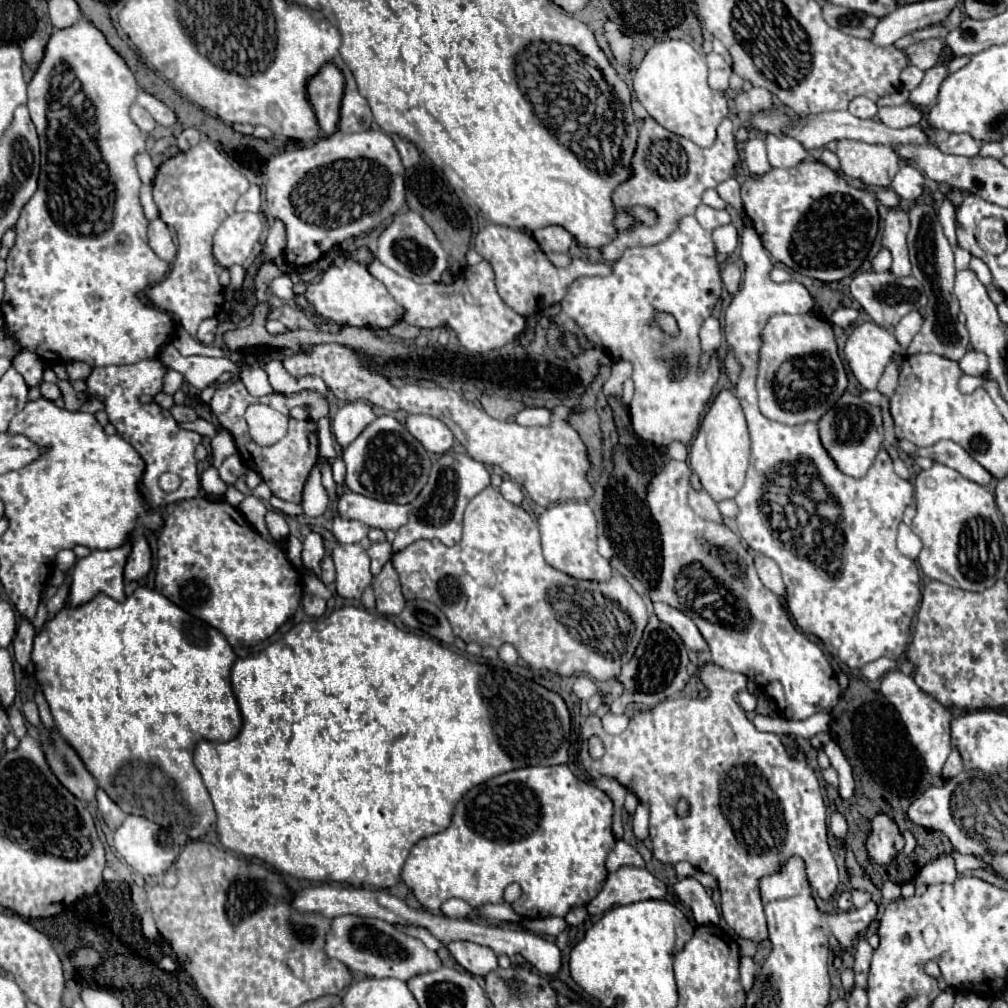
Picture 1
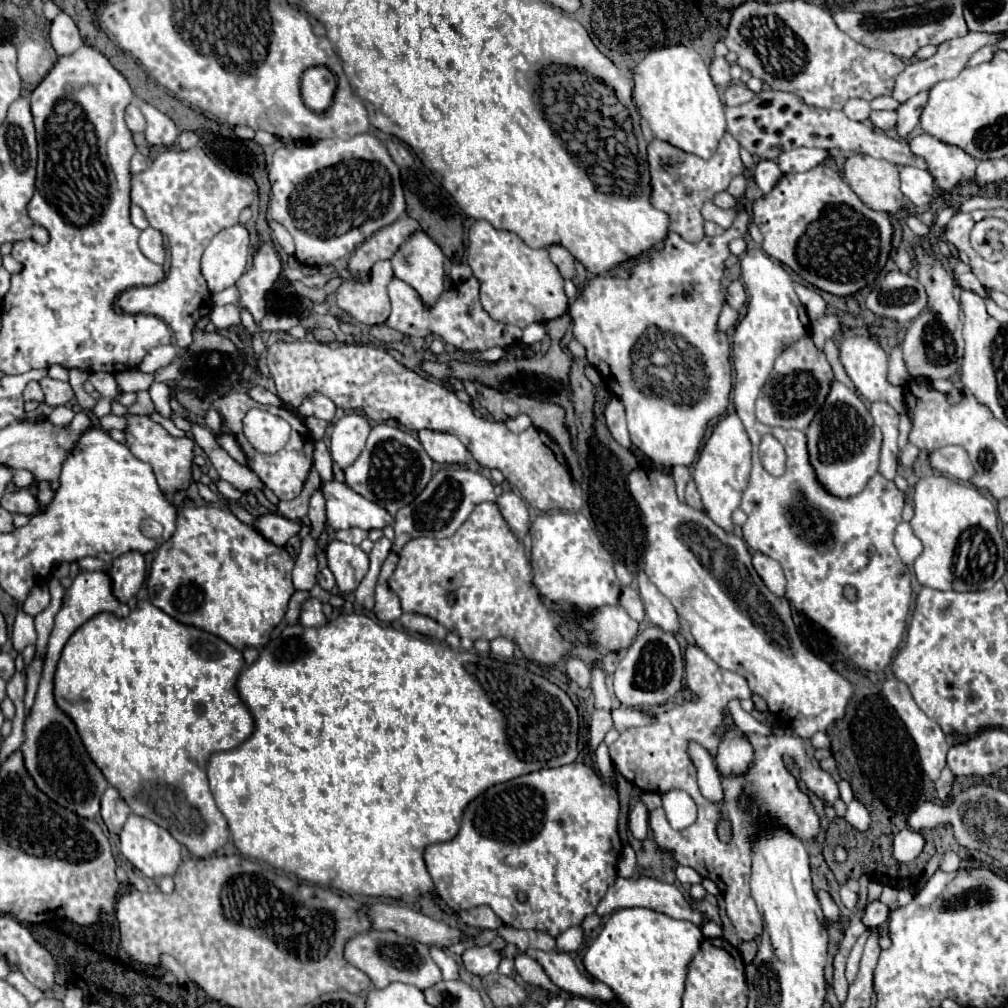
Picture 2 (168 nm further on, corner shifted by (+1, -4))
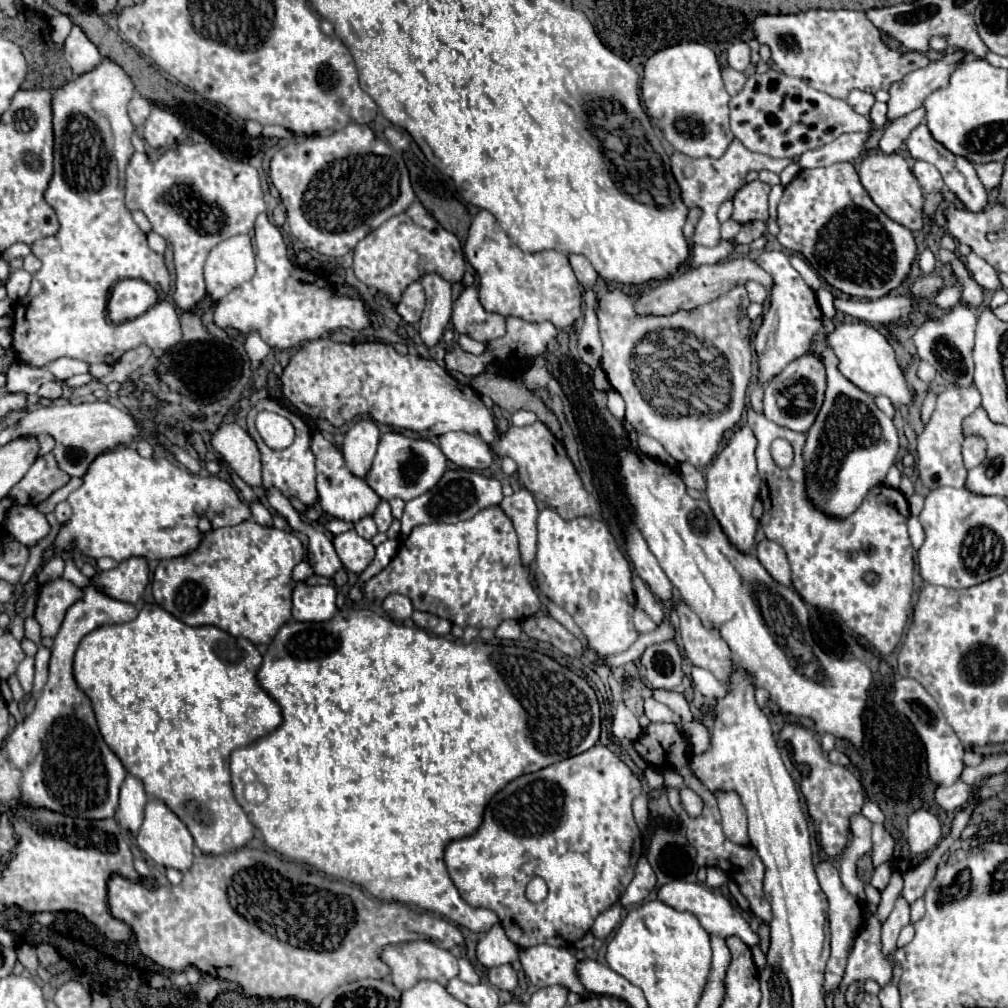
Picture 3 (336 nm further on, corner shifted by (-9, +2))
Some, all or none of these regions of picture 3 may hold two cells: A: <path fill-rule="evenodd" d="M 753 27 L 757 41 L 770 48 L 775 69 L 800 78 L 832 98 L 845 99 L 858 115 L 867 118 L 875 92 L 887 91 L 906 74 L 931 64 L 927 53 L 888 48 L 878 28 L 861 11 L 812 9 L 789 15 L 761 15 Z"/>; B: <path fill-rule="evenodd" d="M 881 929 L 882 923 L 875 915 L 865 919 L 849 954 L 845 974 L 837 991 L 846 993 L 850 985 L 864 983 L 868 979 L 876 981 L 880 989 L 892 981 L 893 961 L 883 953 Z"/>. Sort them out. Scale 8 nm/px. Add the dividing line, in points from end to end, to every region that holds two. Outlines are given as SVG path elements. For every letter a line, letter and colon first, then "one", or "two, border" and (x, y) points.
A: two, border (873, 94), (854, 88), (847, 94), (845, 99)
B: one

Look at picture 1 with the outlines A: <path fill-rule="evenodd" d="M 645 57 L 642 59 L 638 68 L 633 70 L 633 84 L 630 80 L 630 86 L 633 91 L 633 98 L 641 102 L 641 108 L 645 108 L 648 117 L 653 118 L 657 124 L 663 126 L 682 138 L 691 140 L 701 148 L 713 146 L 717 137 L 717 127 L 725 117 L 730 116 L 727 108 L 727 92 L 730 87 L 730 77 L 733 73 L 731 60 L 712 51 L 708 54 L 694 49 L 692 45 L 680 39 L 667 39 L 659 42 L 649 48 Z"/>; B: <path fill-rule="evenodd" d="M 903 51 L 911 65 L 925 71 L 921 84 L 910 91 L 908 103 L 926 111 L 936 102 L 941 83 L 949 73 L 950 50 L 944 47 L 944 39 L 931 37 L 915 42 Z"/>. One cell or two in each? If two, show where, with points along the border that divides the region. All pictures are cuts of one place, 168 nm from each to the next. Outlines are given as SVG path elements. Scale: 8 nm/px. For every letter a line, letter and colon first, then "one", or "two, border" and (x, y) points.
A: two, border (705, 54), (707, 83), (714, 89), (726, 94)
B: two, border (944, 47), (937, 62), (925, 71)

